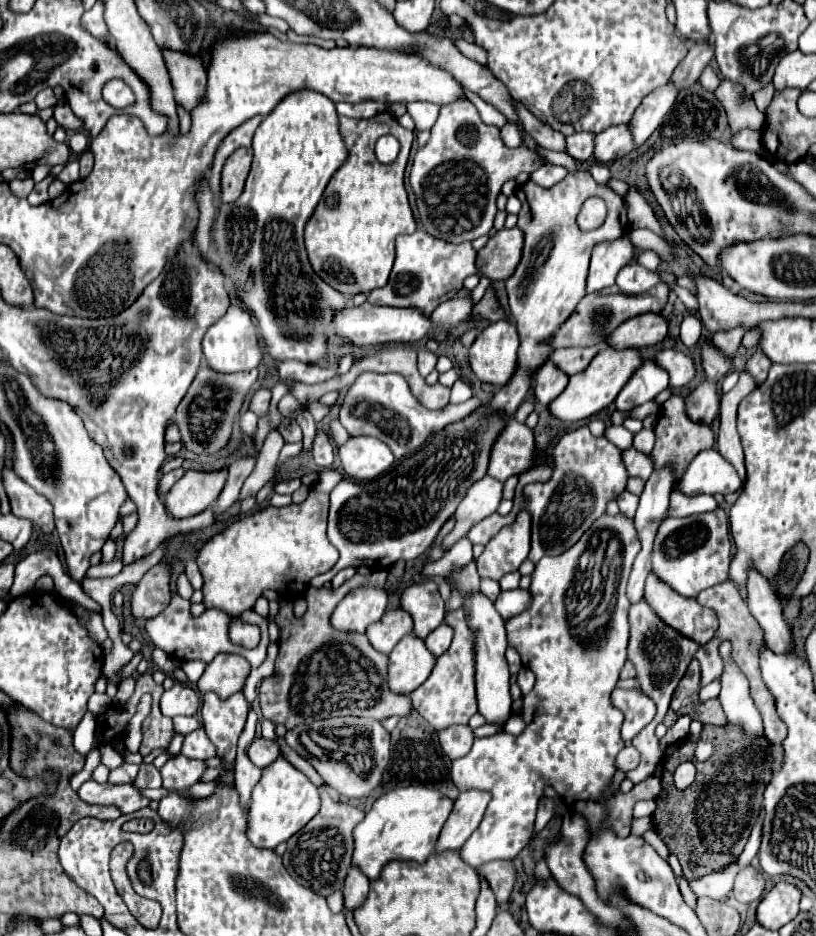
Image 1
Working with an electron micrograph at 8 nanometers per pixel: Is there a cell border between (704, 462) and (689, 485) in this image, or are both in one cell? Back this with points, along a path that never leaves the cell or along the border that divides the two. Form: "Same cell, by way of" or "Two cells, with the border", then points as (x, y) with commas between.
Same cell, by way of (699, 472)

